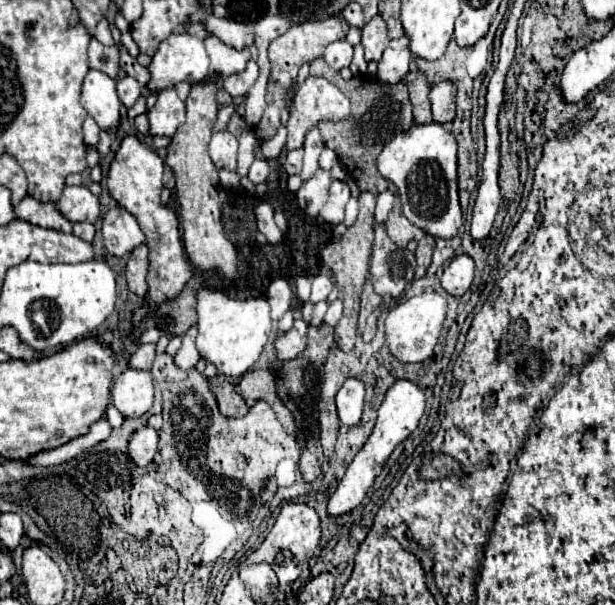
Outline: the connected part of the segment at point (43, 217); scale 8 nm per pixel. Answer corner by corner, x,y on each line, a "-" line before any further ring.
26,195
18,203
16,215
18,215
18,219
28,221
28,223
34,223
38,227
56,229
56,231
62,231
62,233
72,233
72,223
68,219
64,219
64,215
56,209
54,203
36,201
30,195

